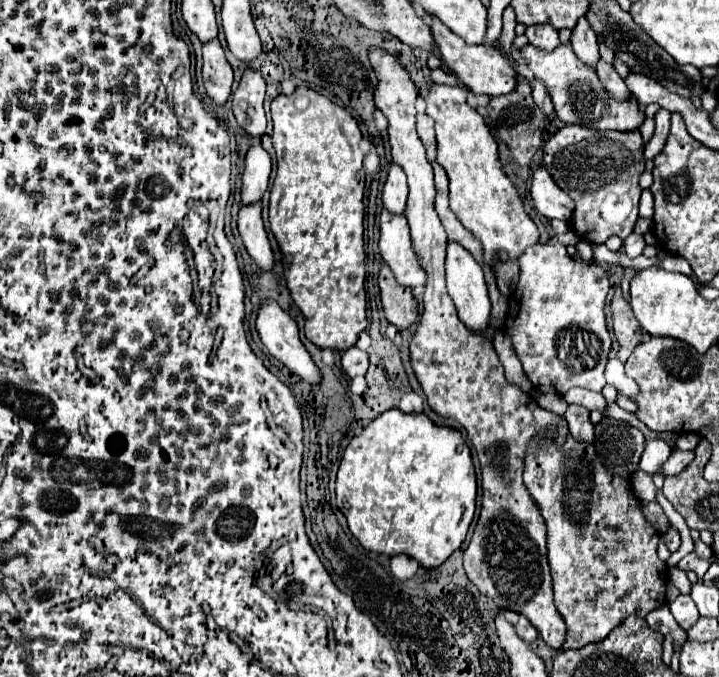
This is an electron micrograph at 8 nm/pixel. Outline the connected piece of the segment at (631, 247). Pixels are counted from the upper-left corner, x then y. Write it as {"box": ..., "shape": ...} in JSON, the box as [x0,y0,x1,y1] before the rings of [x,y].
{"box":[626,233,646,259],"shape":[[[630,233],[630,235],[628,235],[628,239],[626,239],[626,255],[628,255],[628,257],[634,259],[634,257],[642,255],[644,247],[646,247],[644,235],[636,235],[636,233]]]}

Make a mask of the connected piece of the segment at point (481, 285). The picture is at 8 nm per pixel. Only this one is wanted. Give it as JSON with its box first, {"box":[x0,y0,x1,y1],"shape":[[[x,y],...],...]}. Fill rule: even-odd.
{"box":[446,241,490,331],"shape":[[[448,241],[448,255],[446,255],[446,283],[448,283],[448,295],[452,297],[460,319],[464,321],[466,327],[474,331],[482,331],[490,323],[490,299],[486,291],[486,281],[484,281],[484,271],[482,265],[476,263],[470,251],[466,251],[460,243]]]}

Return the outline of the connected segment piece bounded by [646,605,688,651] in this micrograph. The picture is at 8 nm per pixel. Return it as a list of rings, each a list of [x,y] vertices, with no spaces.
[[[662,605],[660,609],[654,609],[652,613],[648,613],[646,623],[648,623],[650,629],[654,629],[654,631],[658,631],[662,635],[670,635],[674,651],[678,651],[684,645],[684,641],[688,639],[688,637],[684,637],[686,631],[676,623],[672,613],[668,611],[668,605]]]

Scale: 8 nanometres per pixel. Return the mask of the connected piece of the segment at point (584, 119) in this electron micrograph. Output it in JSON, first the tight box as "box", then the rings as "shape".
{"box":[520,45,644,131],"shape":[[[526,45],[520,49],[520,55],[526,59],[528,69],[534,73],[534,79],[542,81],[548,87],[548,93],[552,97],[556,115],[566,125],[580,125],[596,131],[634,131],[642,125],[644,113],[640,111],[638,103],[632,101],[612,101],[608,93],[604,93],[604,87],[600,85],[596,73],[584,65],[576,53],[572,53],[570,45],[560,45],[554,51],[540,51],[534,45]]]}

